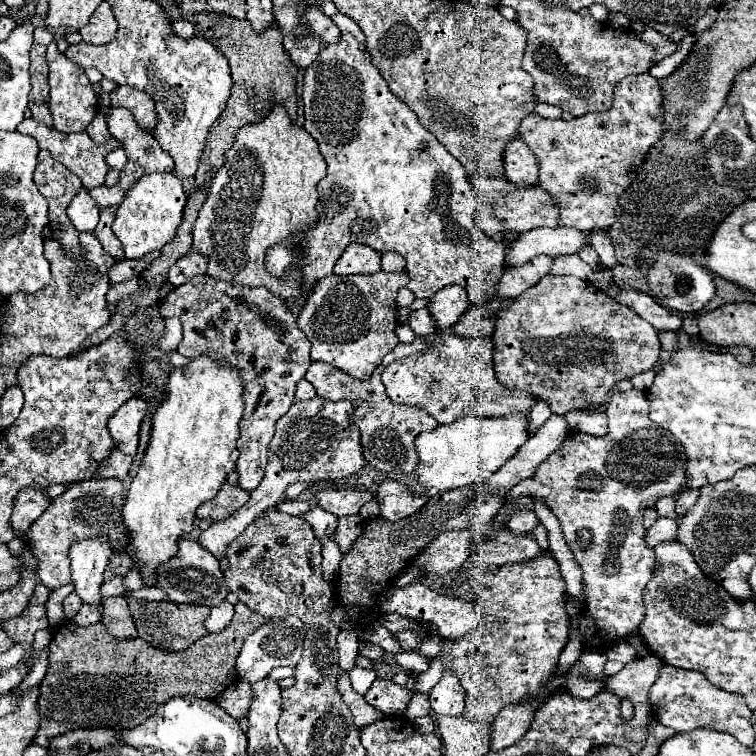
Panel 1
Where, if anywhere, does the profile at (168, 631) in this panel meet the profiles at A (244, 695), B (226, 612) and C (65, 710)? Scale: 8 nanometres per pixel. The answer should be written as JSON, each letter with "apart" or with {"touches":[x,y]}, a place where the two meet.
{"A":"apart","B":{"touches":[204,620]},"C":{"touches":[170,650]}}

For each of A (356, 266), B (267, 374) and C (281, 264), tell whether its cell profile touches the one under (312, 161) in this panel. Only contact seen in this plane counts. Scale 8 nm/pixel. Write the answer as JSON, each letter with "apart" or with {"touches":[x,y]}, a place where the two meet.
{"A":"apart","B":{"touches":[246,287]},"C":{"touches":[286,267]}}

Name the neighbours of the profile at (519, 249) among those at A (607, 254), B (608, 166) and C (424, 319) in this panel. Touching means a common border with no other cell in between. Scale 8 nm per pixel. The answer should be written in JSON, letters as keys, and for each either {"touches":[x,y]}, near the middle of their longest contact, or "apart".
{"A":{"touches":[591,238]},"B":{"touches":[575,228]},"C":"apart"}

